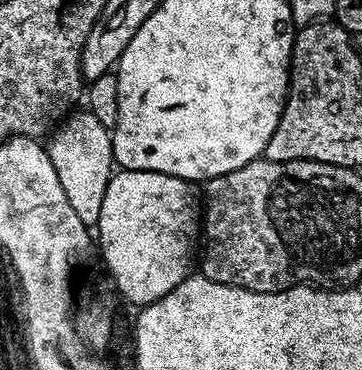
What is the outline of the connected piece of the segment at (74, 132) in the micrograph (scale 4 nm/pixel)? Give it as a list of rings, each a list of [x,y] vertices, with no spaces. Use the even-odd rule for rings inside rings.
[[[88,110],[70,113],[58,125],[50,137],[47,151],[52,165],[63,185],[67,200],[74,207],[75,214],[86,227],[94,227],[99,220],[103,206],[103,196],[106,194],[107,182],[114,170],[113,139],[110,129],[103,127]]]

